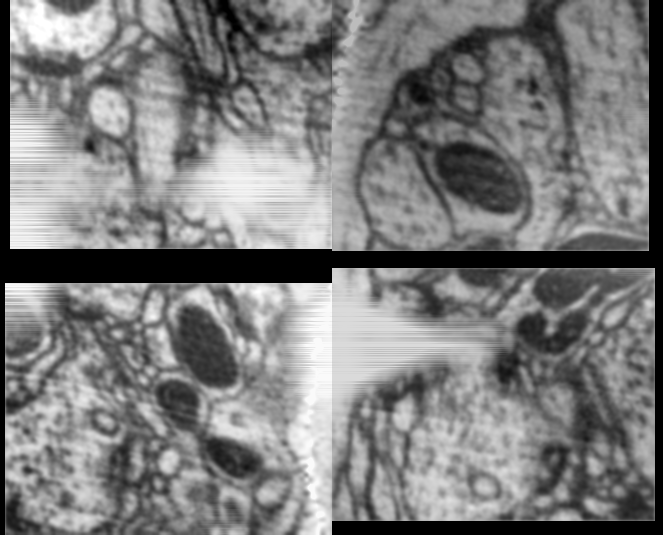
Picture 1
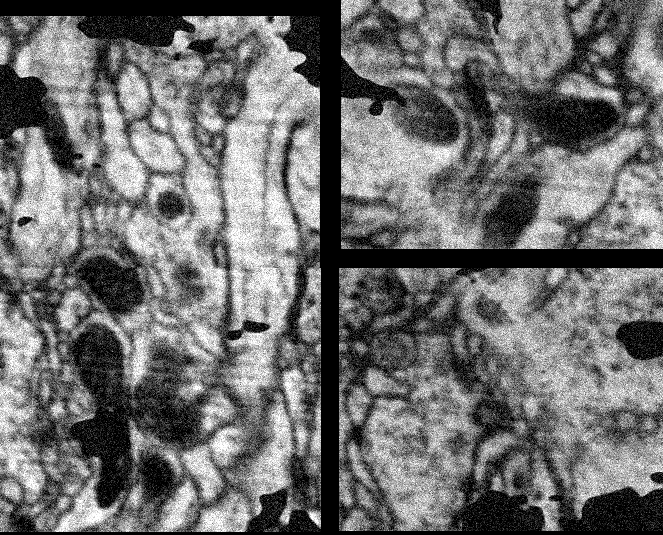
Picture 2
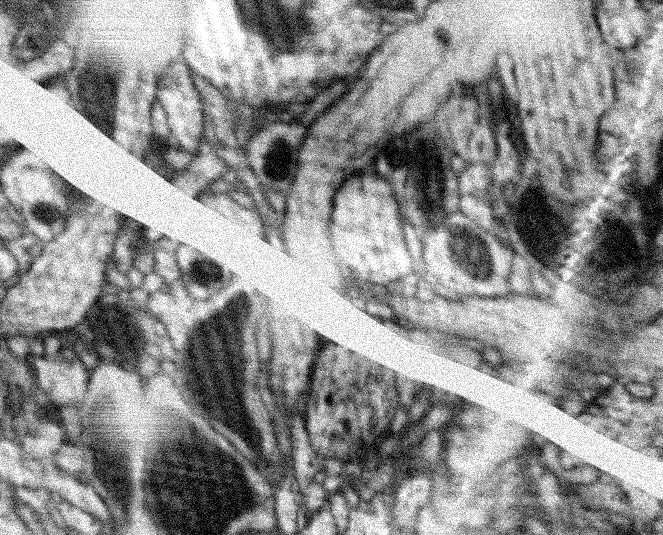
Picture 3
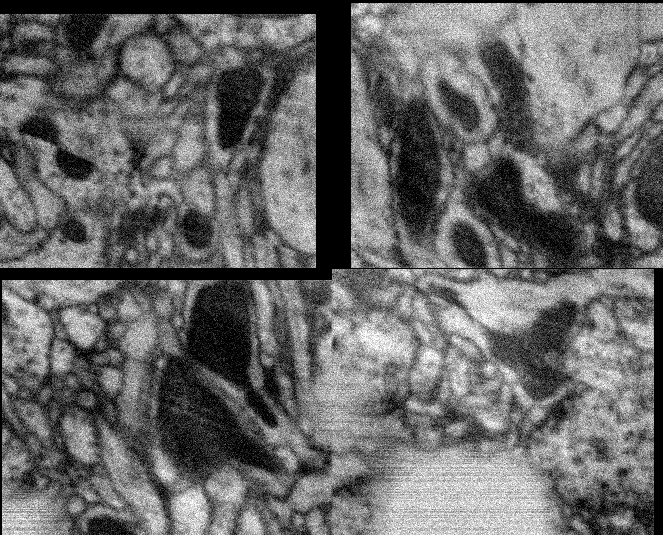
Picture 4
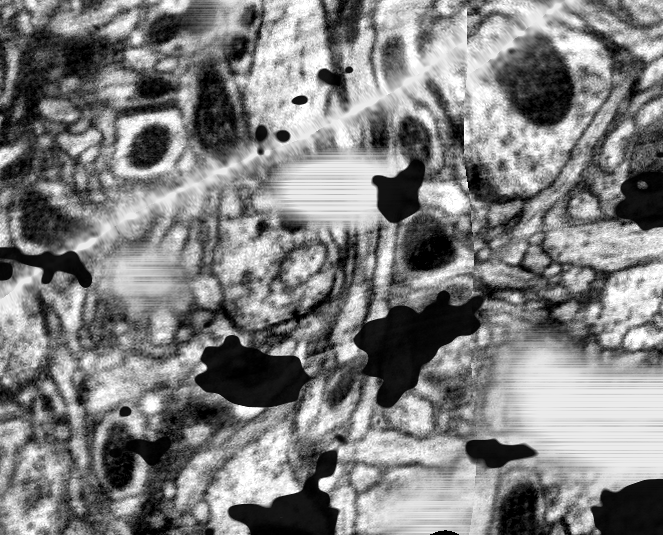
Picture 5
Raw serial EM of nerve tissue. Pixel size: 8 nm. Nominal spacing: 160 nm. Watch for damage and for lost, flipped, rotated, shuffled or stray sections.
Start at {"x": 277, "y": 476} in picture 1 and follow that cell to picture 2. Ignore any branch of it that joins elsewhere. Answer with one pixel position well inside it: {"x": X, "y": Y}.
{"x": 197, "y": 459}

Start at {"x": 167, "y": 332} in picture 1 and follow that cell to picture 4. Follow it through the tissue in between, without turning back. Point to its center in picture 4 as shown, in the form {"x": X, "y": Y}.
{"x": 85, "y": 328}

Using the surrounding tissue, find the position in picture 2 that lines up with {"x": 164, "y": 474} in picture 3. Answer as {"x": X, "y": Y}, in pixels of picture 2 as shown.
{"x": 146, "y": 378}

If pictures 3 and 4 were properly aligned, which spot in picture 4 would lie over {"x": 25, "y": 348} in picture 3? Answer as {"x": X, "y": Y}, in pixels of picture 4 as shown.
{"x": 68, "y": 305}

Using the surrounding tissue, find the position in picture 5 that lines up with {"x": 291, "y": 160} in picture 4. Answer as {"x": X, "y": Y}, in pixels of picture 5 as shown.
{"x": 294, "y": 80}

